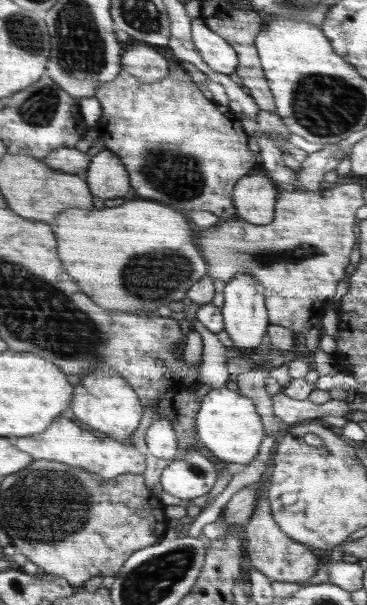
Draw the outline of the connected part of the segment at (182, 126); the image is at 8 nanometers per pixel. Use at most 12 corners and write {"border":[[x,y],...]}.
{"border":[[170,64],[98,87],[137,197],[236,215],[240,116]]}

